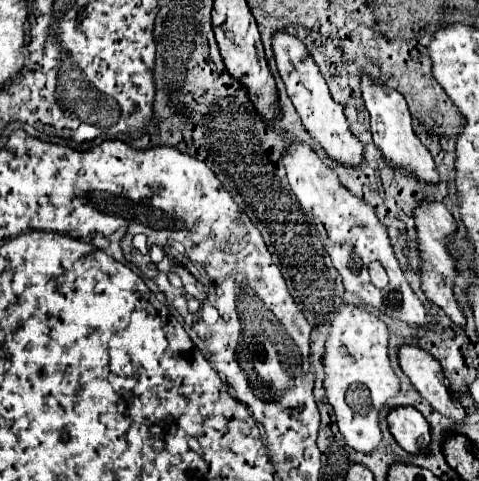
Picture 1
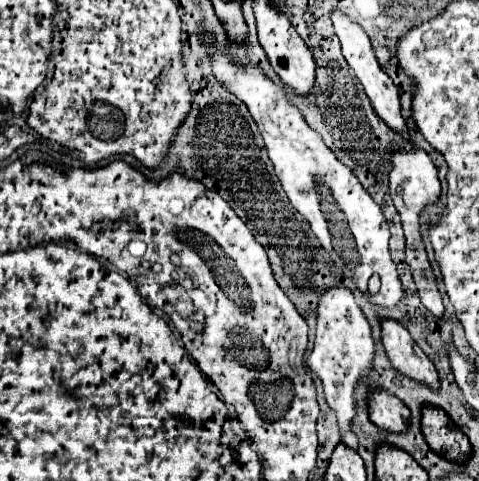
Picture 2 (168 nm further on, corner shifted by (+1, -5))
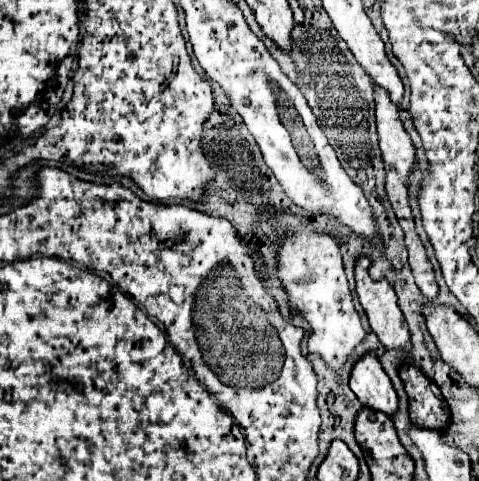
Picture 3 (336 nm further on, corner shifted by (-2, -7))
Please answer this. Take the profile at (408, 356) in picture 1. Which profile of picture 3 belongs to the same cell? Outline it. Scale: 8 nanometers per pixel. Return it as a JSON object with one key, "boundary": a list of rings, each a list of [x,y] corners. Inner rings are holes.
{"boundary":[[[358,256],[356,258],[356,268],[354,268],[354,276],[356,276],[356,294],[358,300],[370,320],[372,330],[376,332],[376,336],[380,338],[380,342],[386,348],[400,348],[400,350],[408,350],[410,348],[410,332],[408,332],[408,324],[402,316],[402,310],[396,302],[396,294],[392,290],[392,286],[388,284],[388,280],[372,280],[370,276],[370,260],[368,256]]]}

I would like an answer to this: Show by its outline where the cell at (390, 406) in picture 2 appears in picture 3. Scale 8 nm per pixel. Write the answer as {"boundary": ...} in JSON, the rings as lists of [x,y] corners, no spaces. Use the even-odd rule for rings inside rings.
{"boundary":[[[374,352],[364,354],[352,366],[350,388],[366,408],[384,412],[388,416],[398,408],[398,396]]]}

